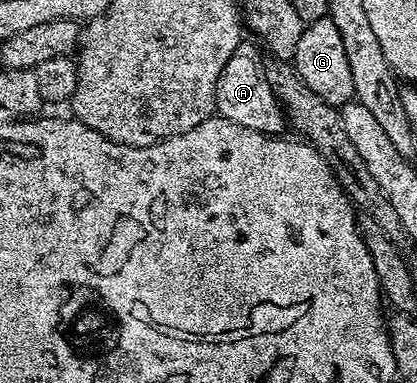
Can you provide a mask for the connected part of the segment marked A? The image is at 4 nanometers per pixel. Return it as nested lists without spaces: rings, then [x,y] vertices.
[[[242,41],[235,49],[235,53],[231,53],[231,61],[223,65],[223,73],[217,82],[216,114],[227,121],[235,121],[235,125],[255,129],[264,135],[281,137],[287,131],[287,116],[281,110],[275,93],[271,93],[271,85],[267,85],[265,64],[262,56],[257,56],[258,44],[253,43]]]

